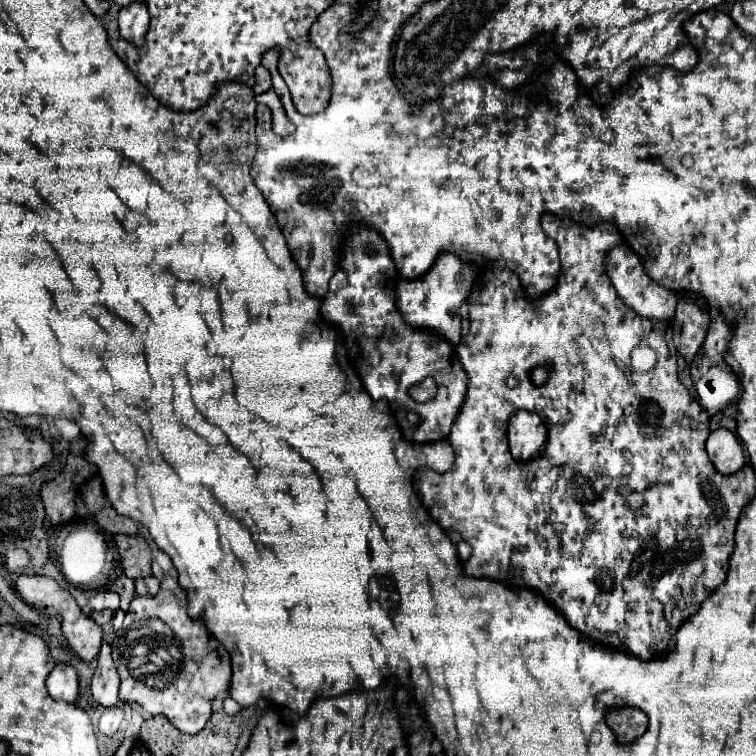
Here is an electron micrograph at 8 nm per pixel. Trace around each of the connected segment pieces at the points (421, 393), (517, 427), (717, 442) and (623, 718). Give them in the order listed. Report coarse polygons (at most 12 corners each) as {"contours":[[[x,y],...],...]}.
{"contours":[[[431,377],[409,389],[415,401],[433,399],[437,384]],[[517,411],[509,421],[515,461],[531,461],[547,441],[537,413]],[[715,429],[707,453],[723,475],[745,465],[743,447],[729,429]],[[639,709],[607,711],[607,725],[619,743],[631,743],[647,731]]]}

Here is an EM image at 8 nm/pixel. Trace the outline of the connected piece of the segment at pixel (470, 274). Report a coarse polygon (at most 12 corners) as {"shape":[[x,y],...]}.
{"shape":[[443,253],[415,281],[397,283],[411,327],[461,341],[461,303],[477,271]]}

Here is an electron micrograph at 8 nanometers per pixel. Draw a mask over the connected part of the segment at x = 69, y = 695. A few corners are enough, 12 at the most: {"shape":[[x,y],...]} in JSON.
{"shape":[[57,663],[47,691],[57,701],[75,703],[79,677],[71,663]]}

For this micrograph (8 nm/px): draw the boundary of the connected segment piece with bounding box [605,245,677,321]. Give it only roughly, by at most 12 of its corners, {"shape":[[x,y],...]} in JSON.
{"shape":[[629,245],[607,257],[619,297],[641,317],[669,321],[677,295],[649,281]]}

